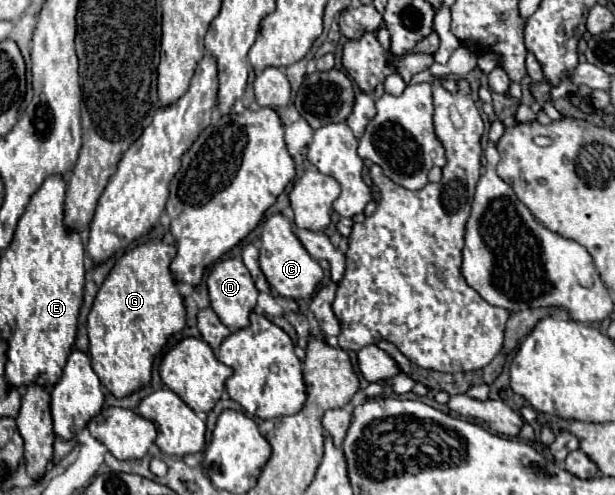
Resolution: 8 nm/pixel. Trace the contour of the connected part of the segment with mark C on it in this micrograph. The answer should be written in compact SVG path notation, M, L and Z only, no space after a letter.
M282 213L272 215L262 225L260 241L262 241L260 267L266 275L272 291L276 291L280 297L288 297L288 299L308 299L316 291L318 283L322 281L324 271L318 265L318 261L308 255L308 251L304 249L304 245L296 237L292 223Z

